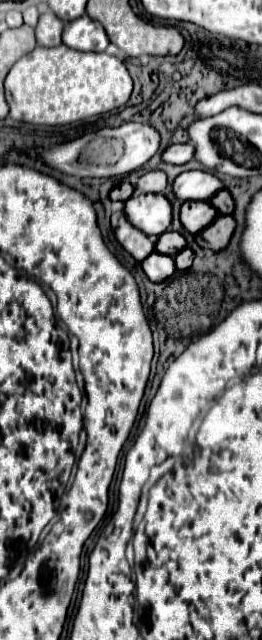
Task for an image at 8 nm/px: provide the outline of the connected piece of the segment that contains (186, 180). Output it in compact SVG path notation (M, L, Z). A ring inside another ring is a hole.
M184 171L172 183L174 195L182 201L206 201L222 187L222 181L206 171Z

